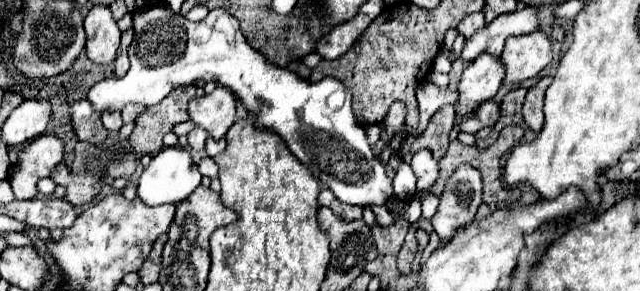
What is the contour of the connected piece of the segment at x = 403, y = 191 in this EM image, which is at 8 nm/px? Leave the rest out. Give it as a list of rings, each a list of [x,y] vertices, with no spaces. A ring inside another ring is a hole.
[[[401,165],[393,179],[395,195],[399,195],[399,199],[403,199],[403,201],[409,201],[417,193],[415,185],[417,185],[417,179],[415,179],[415,173],[411,171],[411,165]]]

